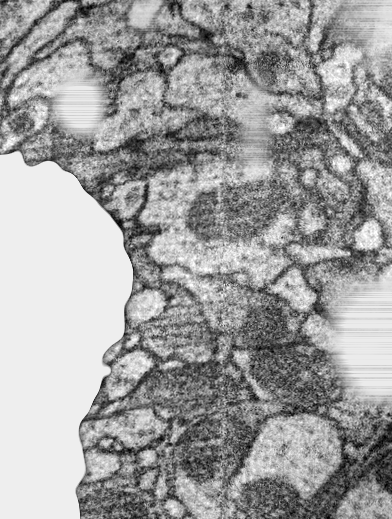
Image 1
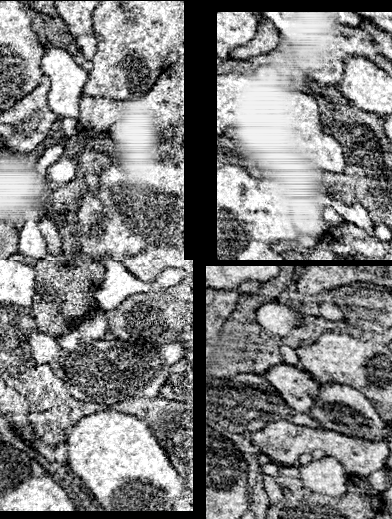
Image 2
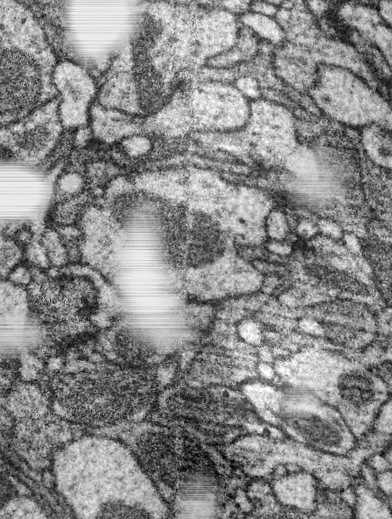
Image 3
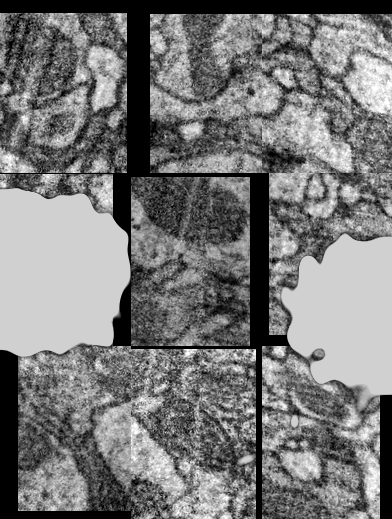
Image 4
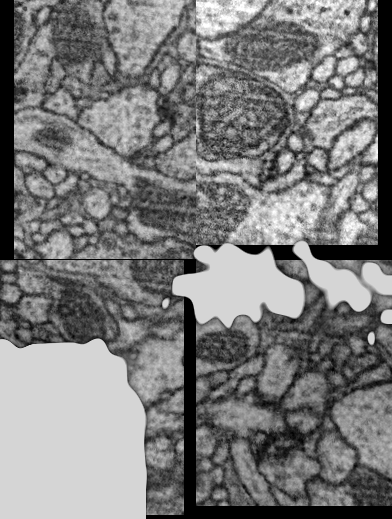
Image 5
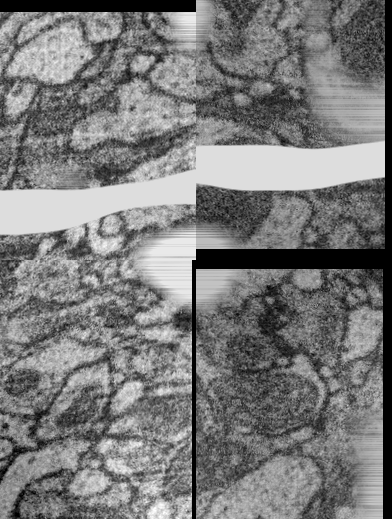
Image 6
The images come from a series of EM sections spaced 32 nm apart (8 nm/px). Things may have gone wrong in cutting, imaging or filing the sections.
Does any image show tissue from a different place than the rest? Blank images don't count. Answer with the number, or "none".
5

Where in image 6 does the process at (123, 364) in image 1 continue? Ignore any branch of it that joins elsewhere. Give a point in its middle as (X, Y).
(127, 396)

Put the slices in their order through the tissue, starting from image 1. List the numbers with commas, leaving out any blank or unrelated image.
1, 2, 3, 4, 6

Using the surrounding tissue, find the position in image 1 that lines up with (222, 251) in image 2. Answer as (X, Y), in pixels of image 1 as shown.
(213, 233)

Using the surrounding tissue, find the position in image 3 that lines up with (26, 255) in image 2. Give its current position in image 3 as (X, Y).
(31, 266)

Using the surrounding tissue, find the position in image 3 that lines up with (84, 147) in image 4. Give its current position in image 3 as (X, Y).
(54, 165)

